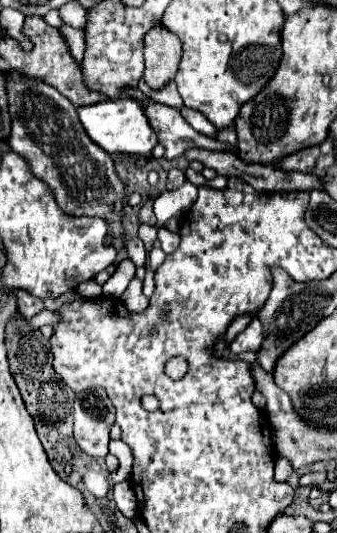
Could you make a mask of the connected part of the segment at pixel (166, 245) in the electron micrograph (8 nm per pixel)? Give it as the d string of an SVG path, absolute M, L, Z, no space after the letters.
M165 227L157 229L157 239L159 239L165 253L173 253L173 249L177 249L177 245L179 245L179 233L173 233Z

